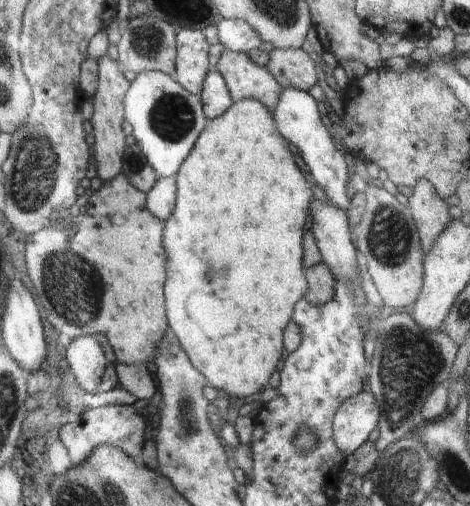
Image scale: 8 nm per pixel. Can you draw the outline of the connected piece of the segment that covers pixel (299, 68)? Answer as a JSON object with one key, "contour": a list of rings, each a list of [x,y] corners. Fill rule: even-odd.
{"contour":[[[273,49],[269,55],[267,68],[283,85],[284,89],[294,88],[302,91],[311,90],[318,82],[315,64],[303,49]]]}

